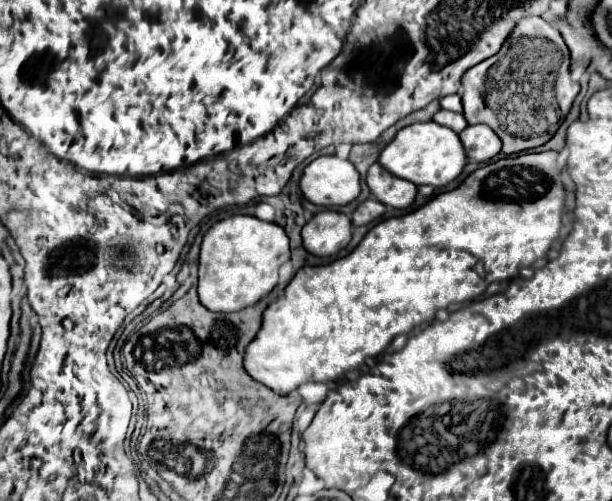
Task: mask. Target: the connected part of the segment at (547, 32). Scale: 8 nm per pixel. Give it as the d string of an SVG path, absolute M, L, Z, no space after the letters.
M531 16L517 22L495 56L469 68L461 84L467 122L487 124L501 138L503 154L531 150L549 142L579 94L579 84L569 76L569 50L559 30L543 18Z

